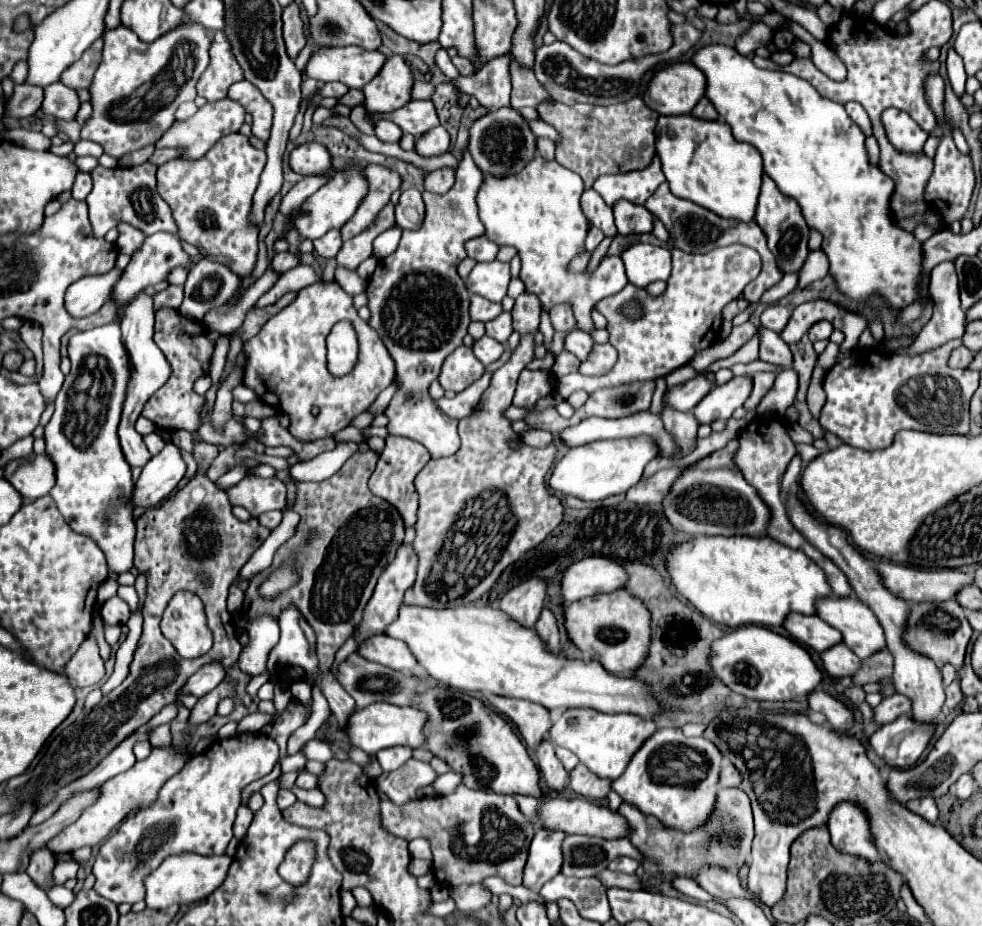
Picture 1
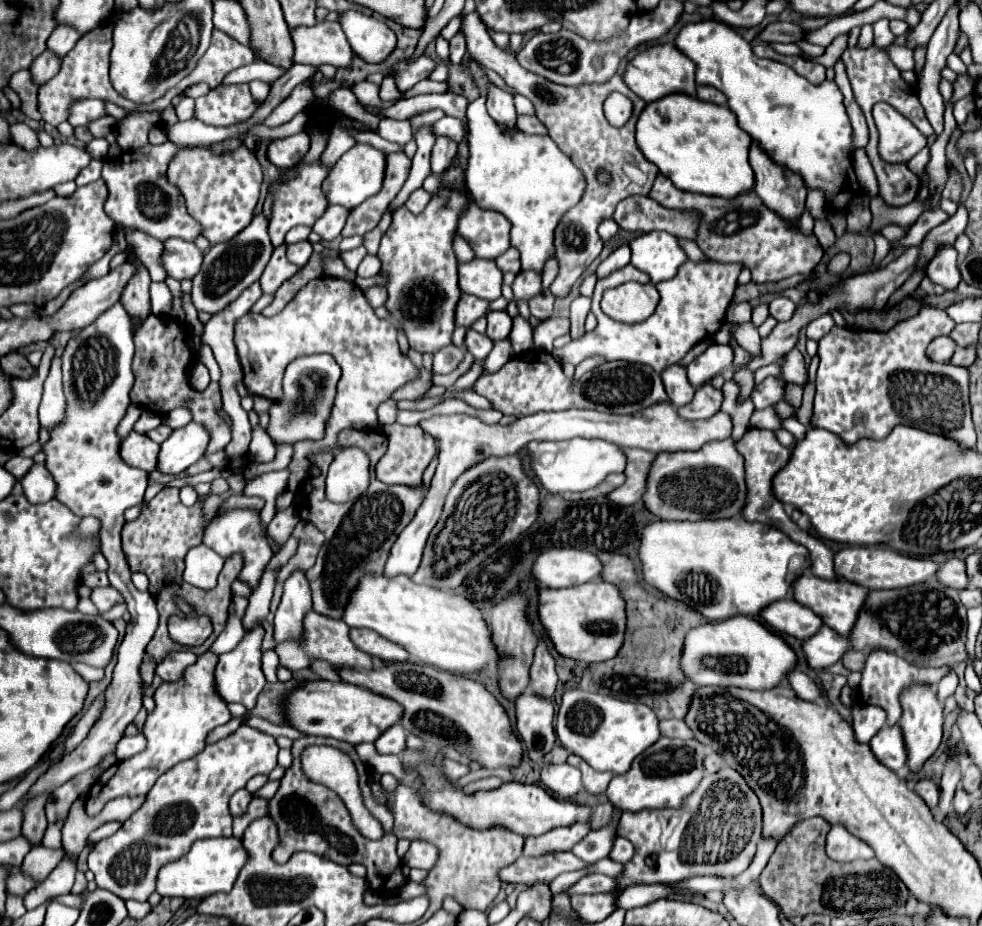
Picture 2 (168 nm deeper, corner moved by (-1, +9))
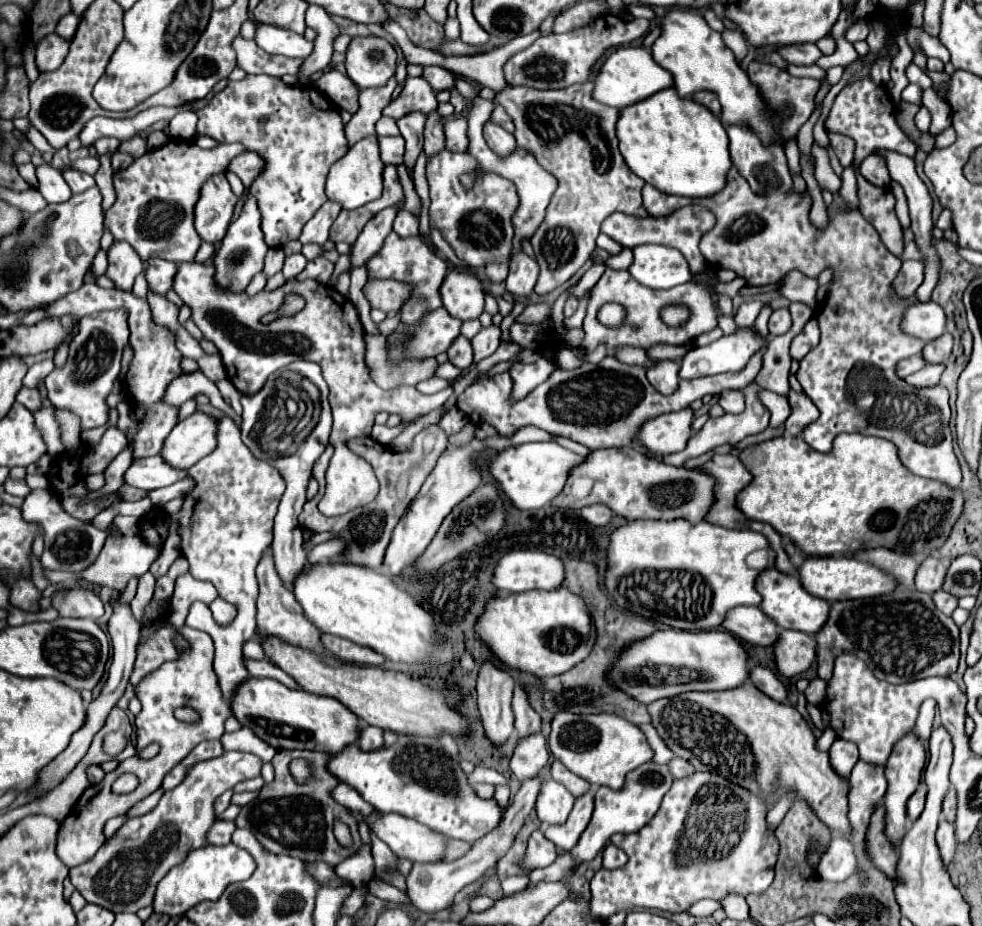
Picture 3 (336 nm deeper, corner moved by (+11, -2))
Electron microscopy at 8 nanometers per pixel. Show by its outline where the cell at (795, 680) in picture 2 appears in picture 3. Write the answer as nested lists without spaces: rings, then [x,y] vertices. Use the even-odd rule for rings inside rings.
[[[752,667],[750,669],[750,681],[768,697],[772,697],[774,701],[784,703],[786,701],[786,687],[782,685],[782,681],[766,667]]]

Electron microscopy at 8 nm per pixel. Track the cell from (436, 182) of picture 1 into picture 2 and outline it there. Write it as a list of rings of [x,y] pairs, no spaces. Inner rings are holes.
[[[448,138],[436,140],[436,144],[432,148],[432,160],[430,160],[432,162],[432,174],[442,176],[448,170],[448,166],[452,164],[452,160],[456,156],[456,150],[458,150],[456,142],[452,142]]]

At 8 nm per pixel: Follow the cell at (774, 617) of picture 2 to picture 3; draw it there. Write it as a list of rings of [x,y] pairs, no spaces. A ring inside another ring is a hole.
[[[736,607],[728,611],[722,627],[732,633],[736,639],[750,645],[774,645],[778,639],[778,625],[768,619],[758,607]]]

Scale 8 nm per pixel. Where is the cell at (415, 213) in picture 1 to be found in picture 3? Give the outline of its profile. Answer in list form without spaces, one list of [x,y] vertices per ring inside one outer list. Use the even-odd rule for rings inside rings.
[[[400,211],[394,219],[394,231],[400,235],[400,237],[412,237],[412,235],[418,235],[418,219],[410,213],[410,211]]]

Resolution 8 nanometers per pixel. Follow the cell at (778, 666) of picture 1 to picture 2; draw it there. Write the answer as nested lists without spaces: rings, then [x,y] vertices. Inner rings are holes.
[[[732,616],[716,624],[704,624],[688,632],[682,652],[684,674],[702,686],[736,686],[748,690],[770,690],[782,684],[798,664],[796,652],[760,620]]]

